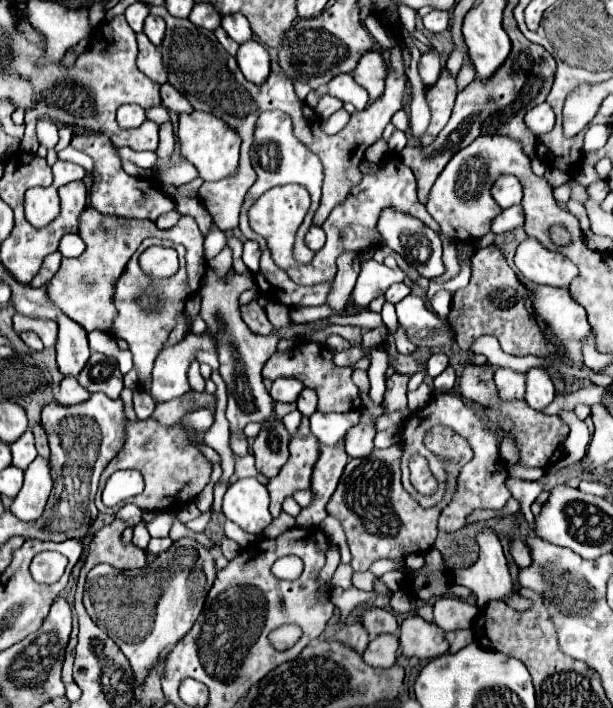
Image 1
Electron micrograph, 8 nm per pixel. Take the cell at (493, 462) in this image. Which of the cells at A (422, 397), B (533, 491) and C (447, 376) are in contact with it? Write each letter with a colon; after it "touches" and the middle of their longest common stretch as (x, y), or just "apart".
A: touches (424, 405)
B: touches (507, 488)
C: touches (441, 392)

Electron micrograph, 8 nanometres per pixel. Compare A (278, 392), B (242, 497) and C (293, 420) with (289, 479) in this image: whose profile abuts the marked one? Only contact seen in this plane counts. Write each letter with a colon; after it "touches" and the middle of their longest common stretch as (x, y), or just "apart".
A: apart
B: touches (268, 501)
C: touches (297, 426)

